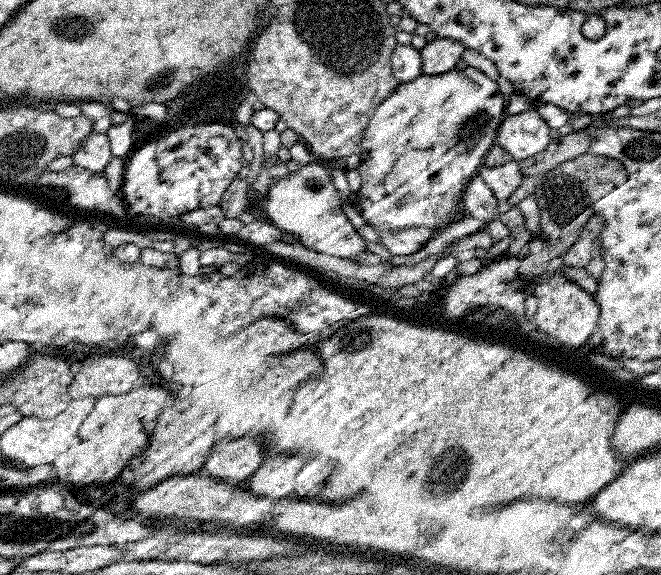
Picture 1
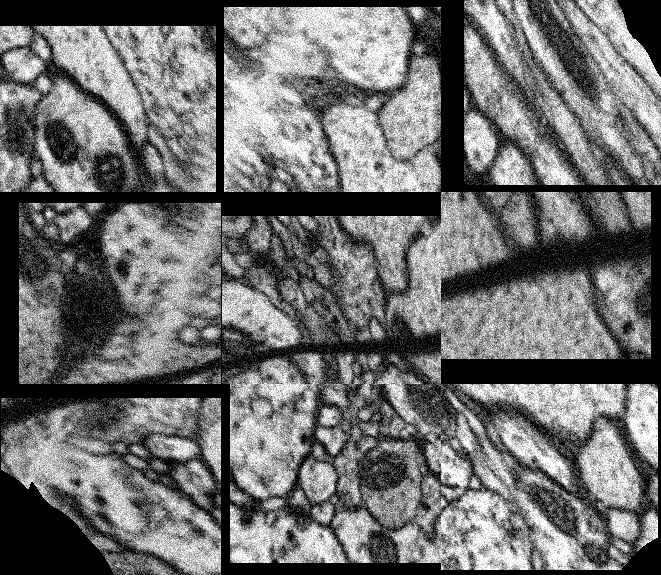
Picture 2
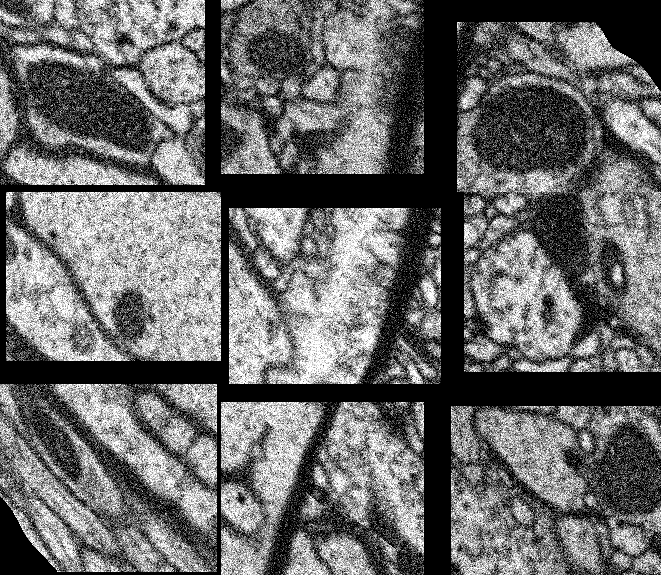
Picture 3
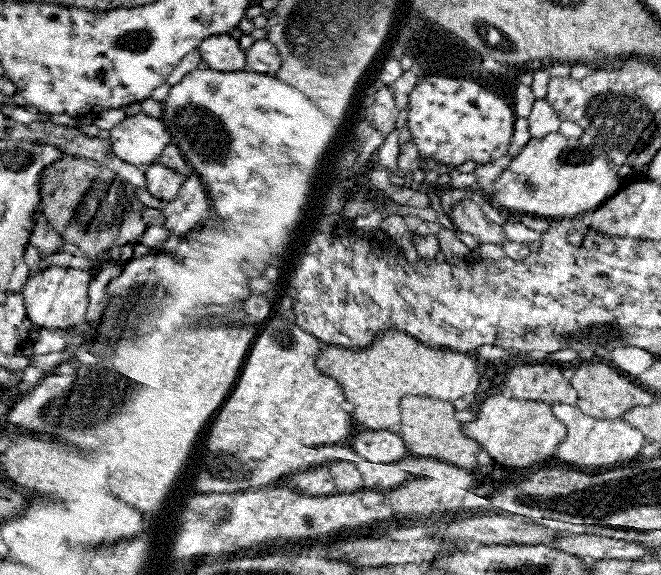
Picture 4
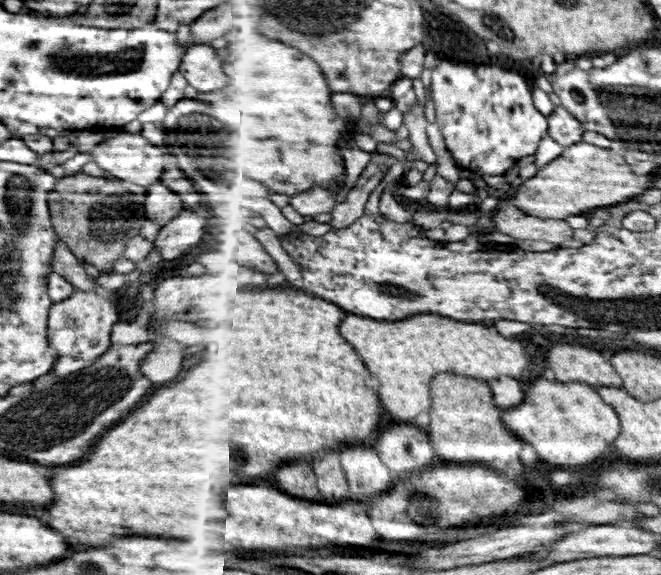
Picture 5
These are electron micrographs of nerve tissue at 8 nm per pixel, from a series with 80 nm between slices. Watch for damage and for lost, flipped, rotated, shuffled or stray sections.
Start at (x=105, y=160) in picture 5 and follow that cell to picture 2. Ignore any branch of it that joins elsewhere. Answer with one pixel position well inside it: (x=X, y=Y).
(x=318, y=480)

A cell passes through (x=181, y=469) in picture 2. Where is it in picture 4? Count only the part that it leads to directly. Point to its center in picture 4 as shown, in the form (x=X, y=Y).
(x=221, y=53)

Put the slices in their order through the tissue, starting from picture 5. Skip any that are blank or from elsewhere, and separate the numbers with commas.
5, 3, 4, 1, 2

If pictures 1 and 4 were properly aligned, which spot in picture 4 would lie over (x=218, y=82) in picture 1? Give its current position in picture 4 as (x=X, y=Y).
(x=444, y=37)

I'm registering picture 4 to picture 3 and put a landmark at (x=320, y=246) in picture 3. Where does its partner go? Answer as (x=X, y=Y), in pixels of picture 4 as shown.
(x=269, y=266)

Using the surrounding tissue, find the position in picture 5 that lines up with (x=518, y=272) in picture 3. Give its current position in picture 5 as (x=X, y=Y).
(x=468, y=105)

